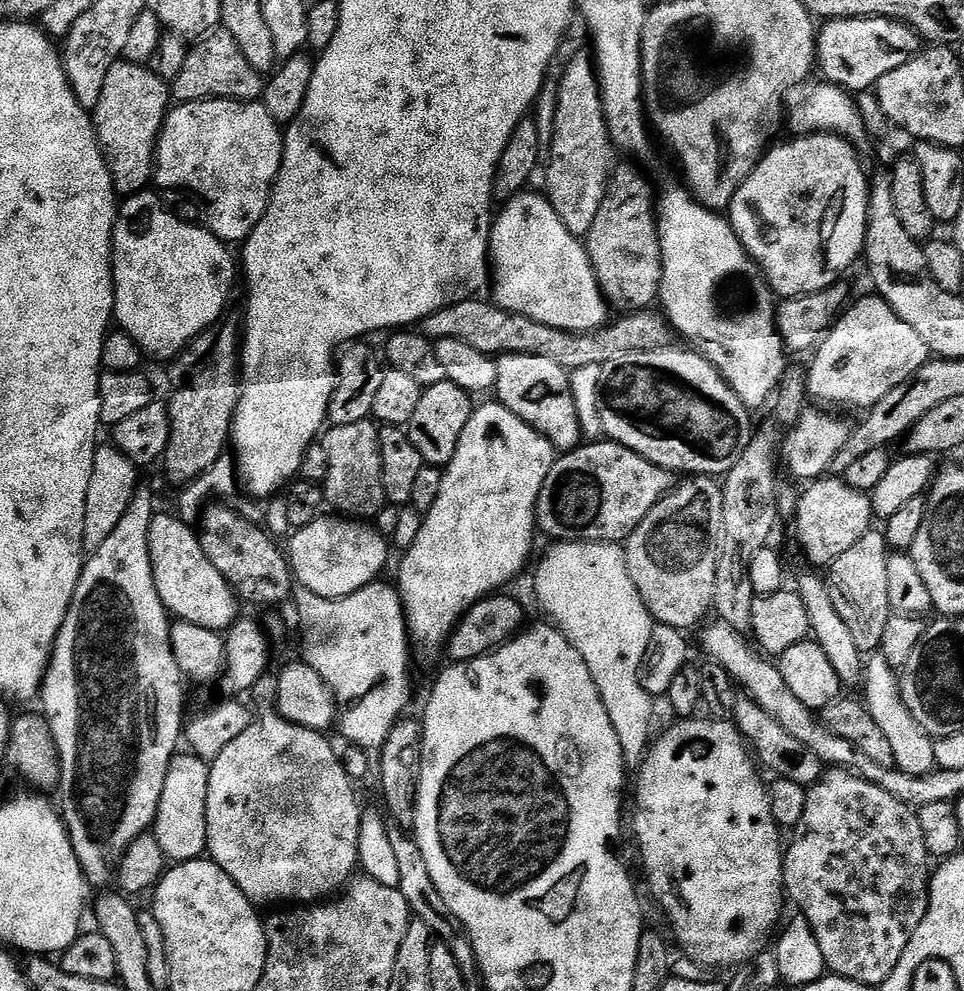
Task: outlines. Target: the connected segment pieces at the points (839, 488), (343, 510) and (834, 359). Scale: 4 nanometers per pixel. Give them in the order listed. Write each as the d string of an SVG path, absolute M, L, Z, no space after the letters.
M842 478L813 480L805 488L808 489L796 500L796 536L810 563L827 566L846 554L846 550L850 550L850 546L854 546L854 542L873 527L872 498L867 492L846 486Z
M371 419L350 422L350 426L333 424L323 433L322 445L329 462L329 470L326 471L322 483L327 507L344 518L371 521L386 506L382 482L380 428Z
M879 294L871 295L862 297L857 304L855 301L837 319L815 349L812 365L807 365L808 395L820 403L817 405L833 409L872 408L930 359L926 342L894 314Z

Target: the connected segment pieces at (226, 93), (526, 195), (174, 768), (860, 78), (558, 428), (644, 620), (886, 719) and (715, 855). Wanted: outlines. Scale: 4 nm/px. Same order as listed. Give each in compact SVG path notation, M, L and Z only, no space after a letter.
M223 30L211 32L202 40L197 40L189 47L186 66L182 66L182 74L170 85L170 92L177 101L190 100L243 100L256 102L261 99L265 81L261 73L246 62L246 57L230 38L230 34Z
M525 190L512 197L499 209L495 217L490 237L490 292L494 295L494 303L507 312L522 314L534 322L542 322L546 326L554 326L563 332L595 332L609 323L609 305L606 303L592 263L588 257L588 249L581 237L570 234L566 226L562 226L562 218L554 210L547 195L540 196L533 190Z
M192 752L176 753L170 762L170 770L166 774L162 798L159 799L158 814L152 827L152 834L158 838L158 844L167 861L184 863L201 859L207 853L208 835L206 834L206 799L209 794L209 763Z
M871 16L861 20L826 20L819 25L816 38L816 64L827 83L849 93L875 89L882 74L898 70L921 51L922 41L913 28L899 20Z
M510 354L496 360L496 386L499 403L509 412L522 418L534 430L538 430L561 453L580 447L580 412L568 385L569 373L550 358L534 358L530 354Z
M556 542L551 545L553 548L545 554L540 565L536 568L536 604L545 612L547 619L554 627L568 639L570 646L582 654L582 662L586 662L586 670L590 670L590 678L594 678L594 686L598 686L598 694L606 706L606 714L610 714L610 722L614 730L618 733L618 742L622 742L622 754L628 758L632 756L632 744L629 743L628 736L647 736L653 735L651 730L651 708L654 697L646 694L642 690L640 681L640 671L642 670L642 658L646 658L646 646L650 646L650 634L654 627L654 621L650 610L646 610L646 602L642 602L642 594L638 594L638 586L634 578L630 578L630 570L626 566L624 550L620 544L590 544L587 542Z
M872 654L867 657L862 673L862 689L864 696L862 702L870 710L870 718L878 722L878 727L882 729L882 734L886 734L890 746L894 749L894 762L896 767L901 768L906 774L915 776L926 776L935 772L936 759L934 750L936 749L936 740L906 710L906 702L902 702L902 690L900 689L900 677L897 669L890 666L890 662L879 654Z
M680 718L676 721L676 724L672 728L666 730L664 733L655 737L654 743L649 747L647 756L643 757L642 763L644 764L640 768L640 777L636 780L636 840L640 843L640 860L644 863L644 872L648 875L648 884L652 887L652 892L656 895L656 900L662 907L668 911L668 920L672 923L672 928L676 931L676 940L684 947L684 952L692 960L697 960L700 964L705 964L708 968L732 968L737 966L747 965L752 959L755 958L759 952L765 951L769 947L770 937L777 931L778 925L781 923L780 911L783 910L784 904L786 905L786 893L784 890L784 854L785 849L780 848L780 835L782 835L781 829L776 823L774 814L770 810L770 798L768 797L768 788L766 784L760 781L760 776L756 773L757 765L754 763L753 757L750 755L749 749L746 747L746 741L740 734L739 728L735 723L726 720L713 720L711 718Z

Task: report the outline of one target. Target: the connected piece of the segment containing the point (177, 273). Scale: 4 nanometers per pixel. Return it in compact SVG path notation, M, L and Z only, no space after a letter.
M145 190L138 192L134 196L127 197L119 205L116 213L116 225L112 227L112 278L116 285L116 306L114 309L114 320L117 325L130 338L134 338L134 342L139 346L140 351L145 357L156 360L165 360L171 362L188 347L188 343L195 336L200 336L219 316L223 316L226 309L229 307L228 295L232 292L232 283L235 282L236 276L238 280L238 264L232 261L232 256L227 252L225 241L219 240L207 228L199 223L187 224L184 220L179 220L172 212L167 212L164 209L164 204L159 200L161 197L155 191Z

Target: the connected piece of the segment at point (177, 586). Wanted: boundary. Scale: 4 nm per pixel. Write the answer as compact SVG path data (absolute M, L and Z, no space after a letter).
M157 514L150 526L150 562L154 570L154 586L158 586L158 598L162 598L164 607L176 620L194 622L194 626L206 626L223 633L238 619L238 597L226 578L214 570L214 562L206 558L193 525L172 516Z

